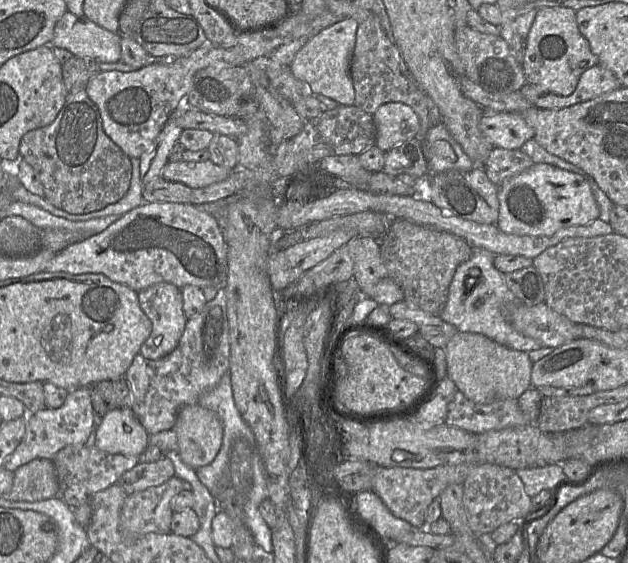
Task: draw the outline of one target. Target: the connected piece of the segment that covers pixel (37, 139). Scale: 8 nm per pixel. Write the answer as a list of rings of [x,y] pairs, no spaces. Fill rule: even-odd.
[[[85,88],[80,89],[76,92],[69,93],[65,101],[64,106],[58,113],[55,120],[42,128],[37,128],[27,132],[20,141],[19,146],[20,159],[25,160],[31,165],[34,172],[38,176],[39,180],[44,187],[44,197],[55,207],[65,210],[71,214],[87,214],[94,211],[101,210],[106,206],[118,202],[122,199],[129,190],[131,177],[132,177],[132,163],[131,158],[127,156],[119,146],[117,146],[104,132],[102,126],[102,119],[98,107],[93,103],[93,101],[87,95]]]

